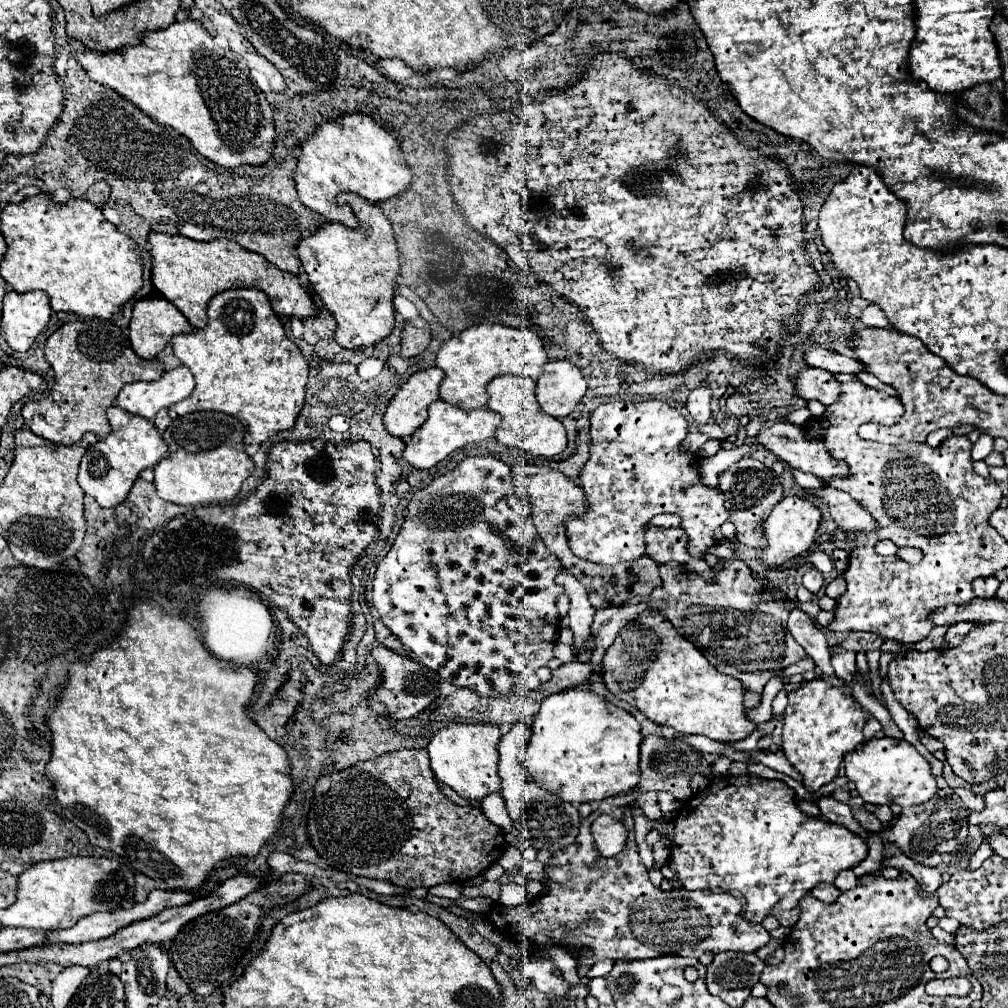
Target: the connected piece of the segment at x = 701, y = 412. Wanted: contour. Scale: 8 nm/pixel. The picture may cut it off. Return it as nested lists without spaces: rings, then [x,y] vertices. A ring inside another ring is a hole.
[[[707,384],[697,386],[697,388],[689,394],[685,406],[687,406],[687,410],[689,410],[689,414],[693,416],[695,422],[703,424],[703,422],[709,420],[709,416],[711,416],[709,402],[711,402],[711,390],[709,390]]]

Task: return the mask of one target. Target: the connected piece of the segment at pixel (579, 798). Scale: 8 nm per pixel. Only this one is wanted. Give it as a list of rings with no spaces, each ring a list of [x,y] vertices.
[[[569,688],[557,694],[549,694],[533,724],[533,736],[527,744],[525,766],[533,780],[555,792],[561,800],[571,804],[599,802],[609,796],[619,796],[633,790],[639,784],[639,746],[641,746],[639,722],[623,708],[615,706],[611,700],[585,692],[581,688]]]

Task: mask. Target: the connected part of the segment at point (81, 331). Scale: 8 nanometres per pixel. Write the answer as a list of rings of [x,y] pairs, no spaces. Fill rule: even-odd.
[[[99,318],[67,322],[53,332],[45,344],[45,358],[55,372],[55,384],[47,398],[23,406],[25,426],[53,444],[73,444],[85,432],[95,432],[97,438],[105,438],[111,432],[105,410],[113,406],[119,390],[127,382],[159,380],[163,374],[163,364],[157,358],[139,358],[121,340],[123,336],[121,328]]]

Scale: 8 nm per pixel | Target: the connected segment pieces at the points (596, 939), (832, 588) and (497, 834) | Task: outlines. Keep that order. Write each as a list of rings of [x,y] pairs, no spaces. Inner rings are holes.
[[[607,808],[607,810],[597,810],[593,812],[589,818],[585,818],[581,822],[579,828],[579,836],[575,838],[575,842],[563,850],[557,850],[551,854],[551,862],[545,866],[547,872],[547,880],[545,886],[547,890],[543,894],[539,894],[533,902],[529,904],[519,904],[519,906],[503,906],[496,904],[487,912],[487,922],[493,924],[494,928],[508,939],[514,939],[520,943],[525,941],[523,936],[527,936],[527,940],[536,949],[534,952],[524,956],[520,962],[521,972],[525,978],[529,978],[541,992],[545,994],[553,994],[557,998],[565,998],[569,994],[571,984],[565,982],[565,978],[561,978],[561,970],[557,968],[557,964],[553,962],[551,954],[547,952],[549,948],[567,948],[567,950],[591,950],[593,956],[587,960],[581,960],[577,964],[577,974],[585,976],[589,972],[589,968],[605,958],[611,960],[641,960],[641,958],[659,958],[659,956],[667,956],[667,954],[675,954],[675,956],[691,956],[691,958],[699,958],[703,952],[757,952],[761,946],[765,946],[769,942],[769,933],[761,924],[751,924],[747,922],[741,914],[733,914],[733,916],[721,916],[715,922],[711,922],[707,916],[687,916],[685,918],[685,908],[683,908],[683,898],[693,898],[693,892],[685,890],[685,888],[673,888],[673,890],[663,890],[661,886],[653,886],[653,882],[649,880],[649,872],[645,868],[645,864],[639,858],[637,852],[637,844],[635,844],[635,834],[633,834],[633,816],[629,808]],[[601,814],[611,814],[613,818],[621,820],[627,828],[629,828],[629,842],[627,846],[611,856],[605,858],[597,852],[595,848],[595,840],[591,836],[591,822],[601,816]]]
[[[837,576],[835,580],[831,580],[831,582],[827,584],[825,592],[827,592],[829,598],[837,598],[837,596],[841,596],[841,594],[845,592],[845,580],[843,580],[841,576]]]
[[[397,750],[379,758],[357,762],[345,770],[317,780],[307,814],[309,842],[329,866],[355,876],[387,880],[401,888],[429,888],[443,882],[467,882],[481,876],[505,850],[505,832],[491,824],[479,808],[457,806],[435,784],[425,750]]]

